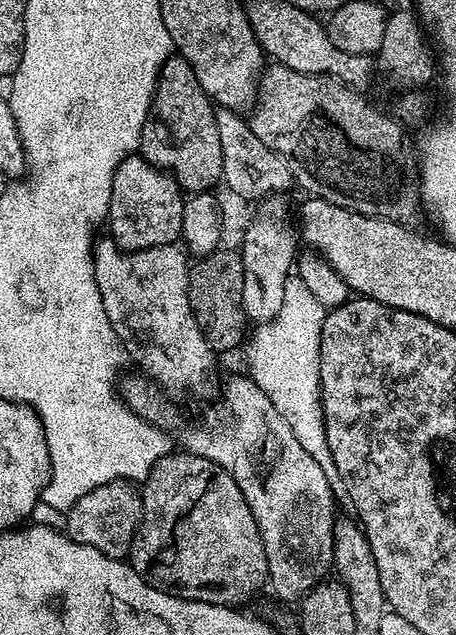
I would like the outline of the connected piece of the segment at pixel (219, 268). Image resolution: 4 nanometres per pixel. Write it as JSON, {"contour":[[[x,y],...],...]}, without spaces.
{"contour":[[[221,247],[215,253],[199,258],[188,271],[188,298],[192,315],[196,318],[206,343],[210,343],[213,351],[220,355],[227,349],[236,349],[239,345],[241,348],[246,337],[246,318],[242,307],[243,270],[239,252],[232,250],[231,253],[227,247]]]}

